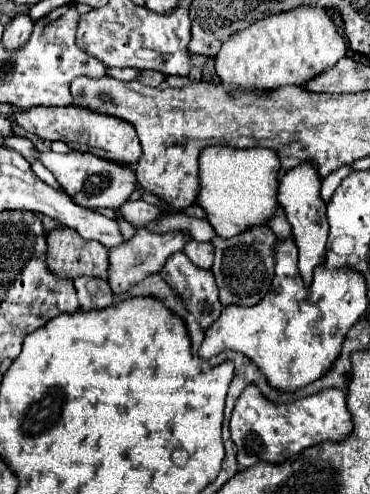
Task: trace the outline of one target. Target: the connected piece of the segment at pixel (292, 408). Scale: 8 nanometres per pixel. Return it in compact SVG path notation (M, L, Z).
M249 383L235 403L231 415L231 439L237 447L237 461L243 469L257 461L281 463L303 449L325 439L339 441L351 433L351 413L345 403L345 391L329 387L293 403L277 405L269 401L255 383Z

